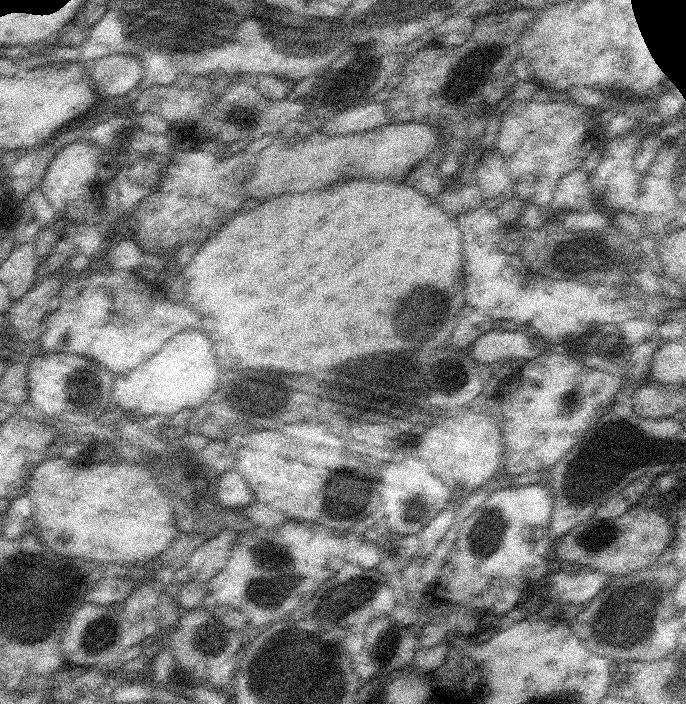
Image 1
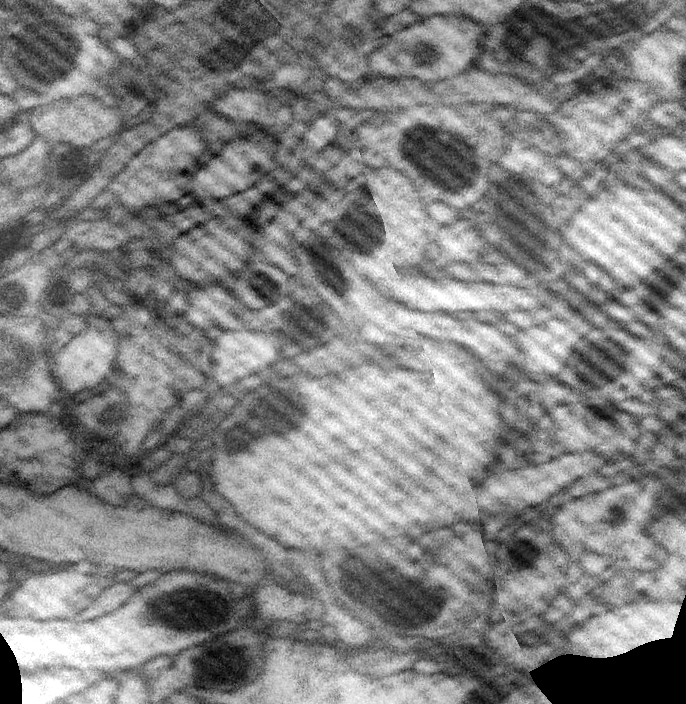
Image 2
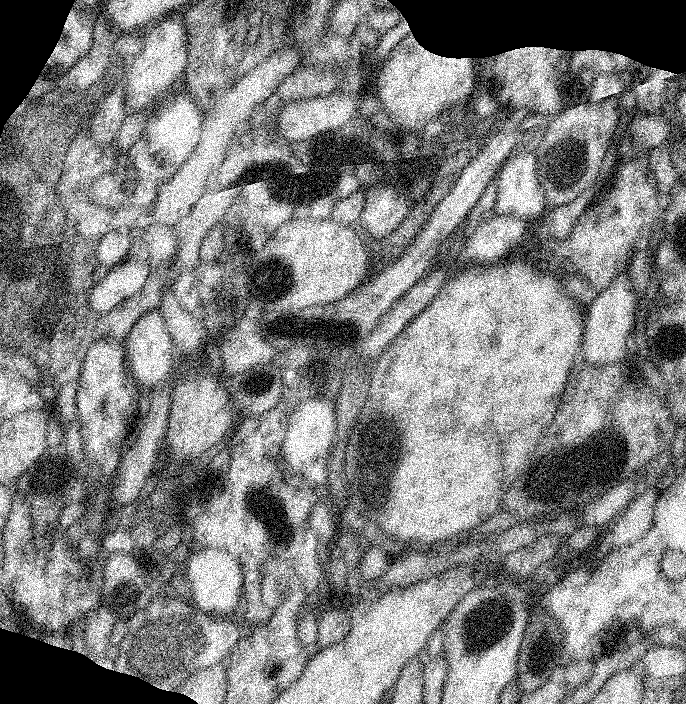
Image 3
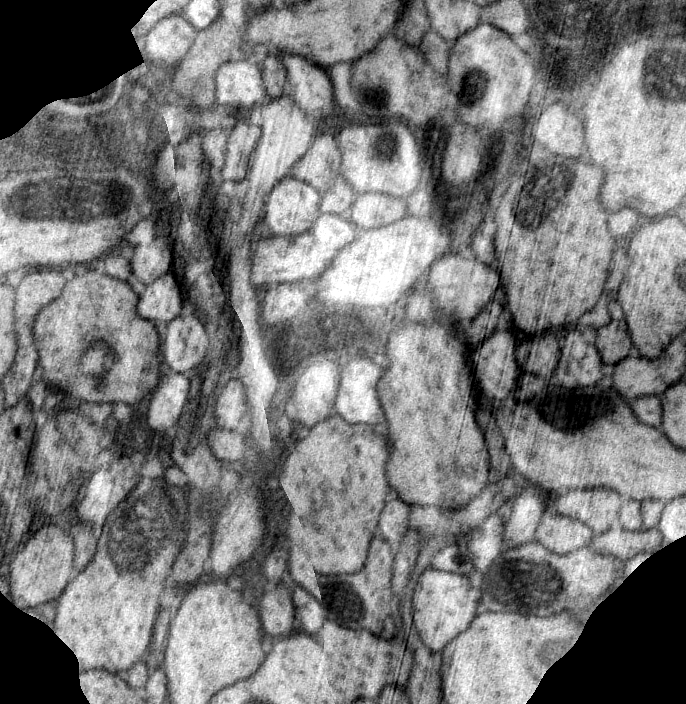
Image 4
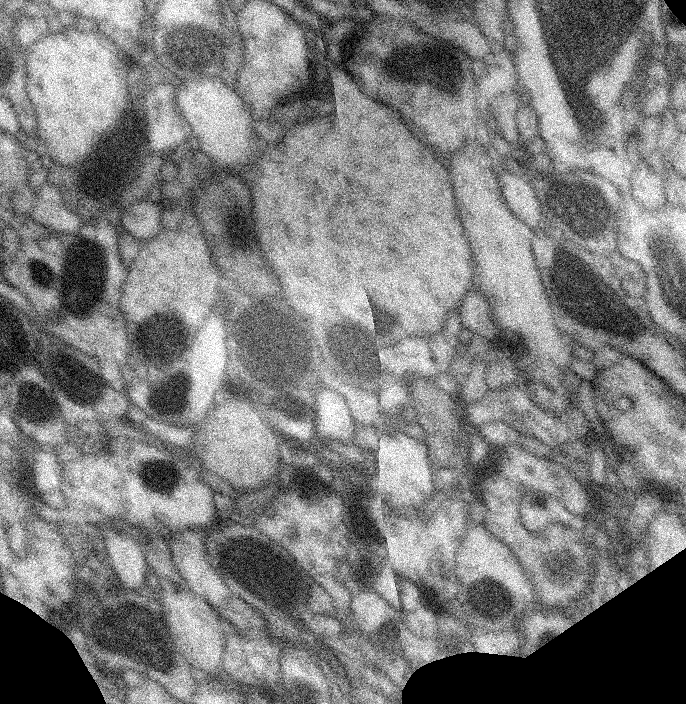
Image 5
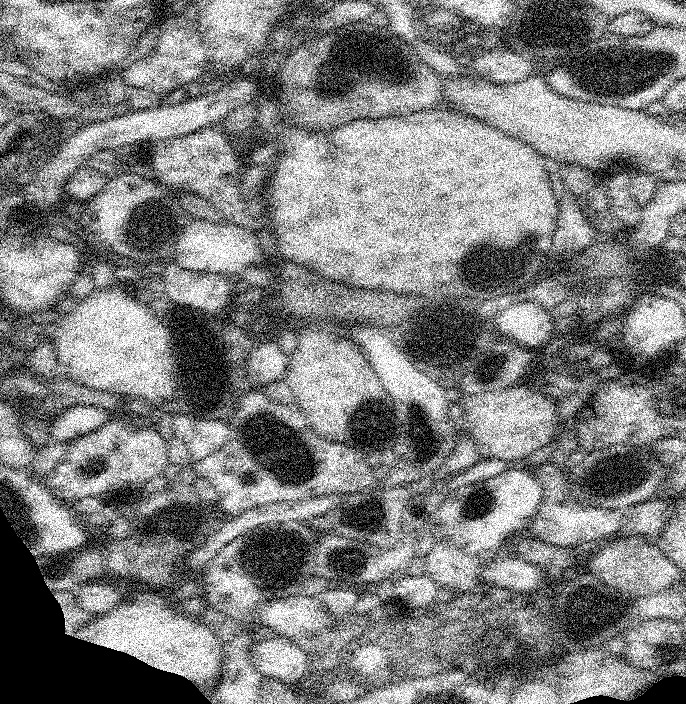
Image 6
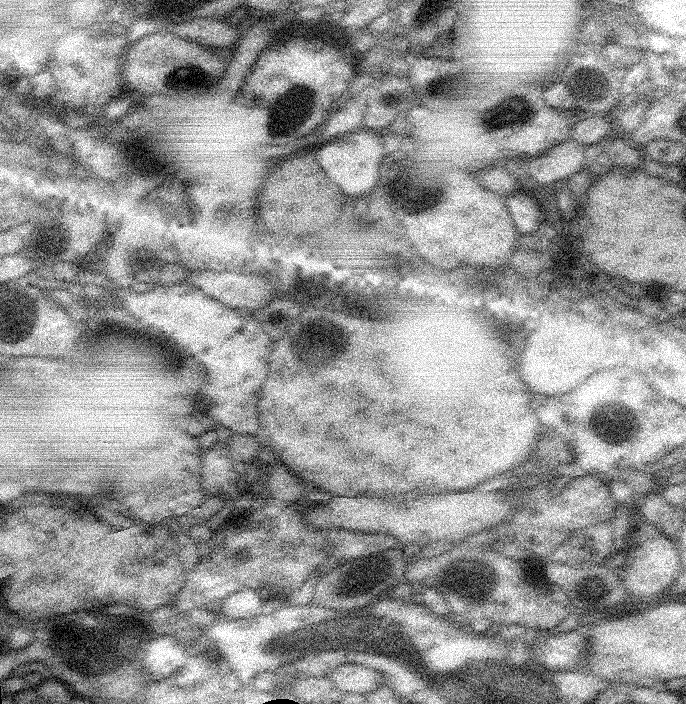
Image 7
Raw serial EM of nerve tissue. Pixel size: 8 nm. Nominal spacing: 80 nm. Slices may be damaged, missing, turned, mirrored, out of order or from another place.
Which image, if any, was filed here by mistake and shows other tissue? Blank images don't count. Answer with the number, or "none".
4

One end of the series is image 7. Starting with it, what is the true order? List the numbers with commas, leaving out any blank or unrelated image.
7, 1, 5, 6, 2, 3

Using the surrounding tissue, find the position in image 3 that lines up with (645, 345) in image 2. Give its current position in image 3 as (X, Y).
(573, 121)

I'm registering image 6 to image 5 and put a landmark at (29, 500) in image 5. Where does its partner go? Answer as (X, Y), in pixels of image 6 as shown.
(426, 623)

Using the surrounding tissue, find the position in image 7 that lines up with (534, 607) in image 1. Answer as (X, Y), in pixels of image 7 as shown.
(266, 27)

